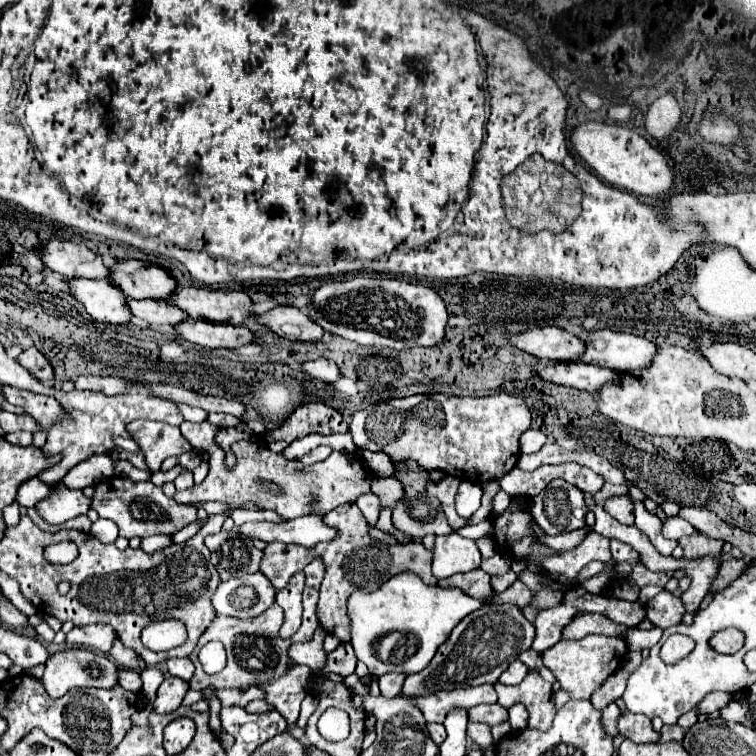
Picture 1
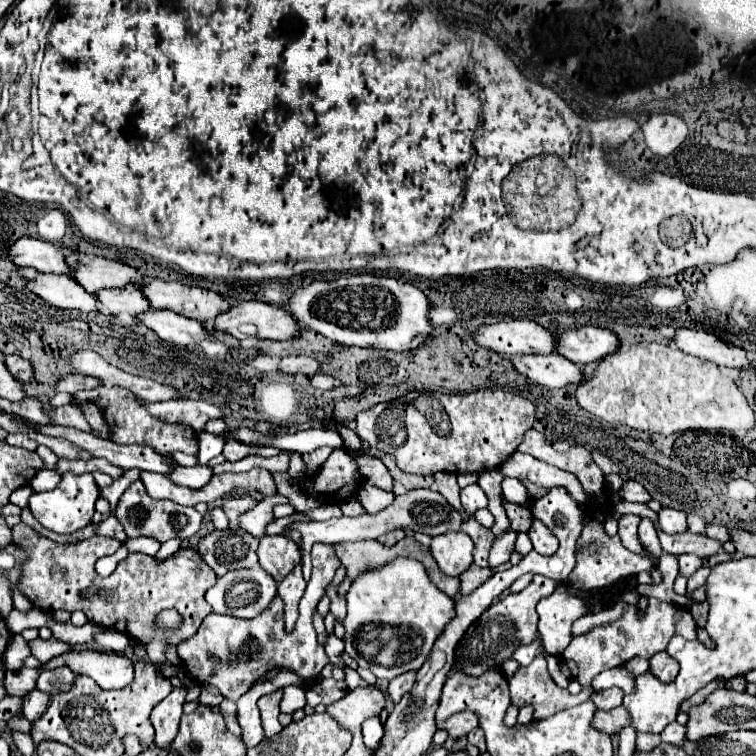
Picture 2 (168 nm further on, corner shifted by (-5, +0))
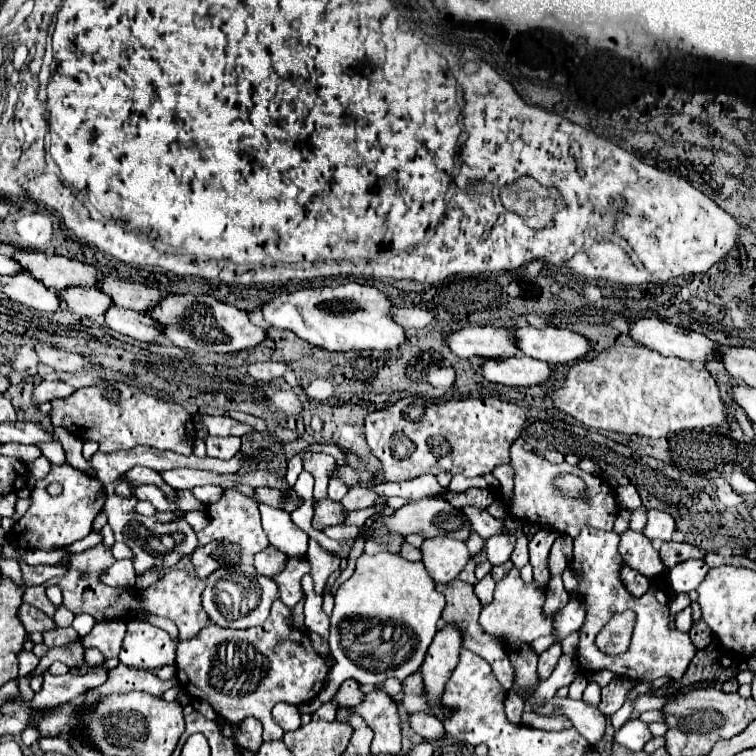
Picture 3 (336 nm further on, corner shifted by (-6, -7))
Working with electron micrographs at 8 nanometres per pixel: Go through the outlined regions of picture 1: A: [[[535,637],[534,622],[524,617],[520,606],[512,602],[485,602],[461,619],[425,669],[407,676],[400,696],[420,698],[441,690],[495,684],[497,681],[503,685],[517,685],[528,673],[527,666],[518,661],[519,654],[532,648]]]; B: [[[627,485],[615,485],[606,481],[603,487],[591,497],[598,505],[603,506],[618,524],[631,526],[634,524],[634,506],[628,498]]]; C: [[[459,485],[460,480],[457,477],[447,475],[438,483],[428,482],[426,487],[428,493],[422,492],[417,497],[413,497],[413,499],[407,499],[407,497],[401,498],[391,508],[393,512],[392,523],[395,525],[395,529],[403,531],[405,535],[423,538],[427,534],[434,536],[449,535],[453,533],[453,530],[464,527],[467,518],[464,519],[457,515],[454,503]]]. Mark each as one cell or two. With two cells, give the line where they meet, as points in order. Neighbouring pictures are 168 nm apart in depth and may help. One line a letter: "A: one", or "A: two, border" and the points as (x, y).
A: two, border (517, 660), (498, 677), (498, 680)
B: two, border (627, 496), (625, 494), (612, 495), (602, 505)
C: two, border (428, 491), (439, 501), (444, 517), (453, 529)

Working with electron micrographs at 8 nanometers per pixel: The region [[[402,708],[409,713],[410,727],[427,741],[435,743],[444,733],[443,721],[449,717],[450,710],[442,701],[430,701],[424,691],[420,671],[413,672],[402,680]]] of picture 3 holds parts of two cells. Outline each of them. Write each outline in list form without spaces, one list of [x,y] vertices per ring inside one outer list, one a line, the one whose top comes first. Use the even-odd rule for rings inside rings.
[[[420,671],[410,674],[405,680],[402,680],[402,684],[403,700],[400,704],[407,713],[426,712],[427,715],[435,716],[442,723],[449,717],[450,710],[444,707],[442,701],[427,699]]]
[[[426,712],[409,713],[408,718],[413,732],[427,741],[435,743],[445,734],[443,723],[435,716],[427,715]]]

